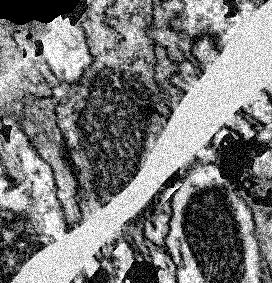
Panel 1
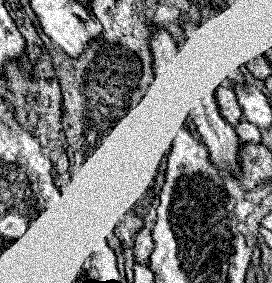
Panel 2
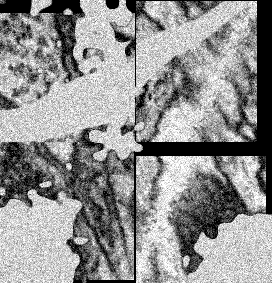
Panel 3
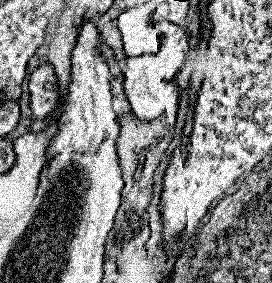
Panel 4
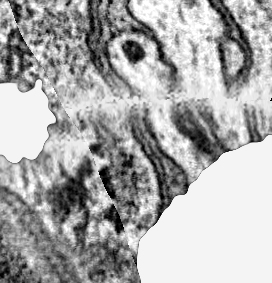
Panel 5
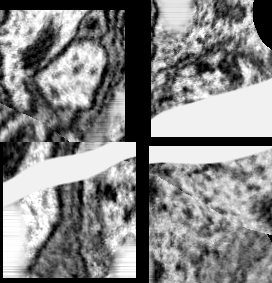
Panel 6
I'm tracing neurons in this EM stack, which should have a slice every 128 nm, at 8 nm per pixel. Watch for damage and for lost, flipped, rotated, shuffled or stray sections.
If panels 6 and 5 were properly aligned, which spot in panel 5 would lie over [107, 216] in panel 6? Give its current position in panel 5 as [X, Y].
[145, 192]

